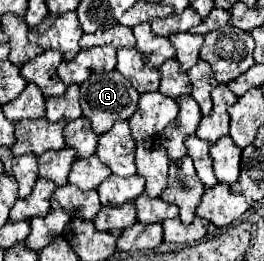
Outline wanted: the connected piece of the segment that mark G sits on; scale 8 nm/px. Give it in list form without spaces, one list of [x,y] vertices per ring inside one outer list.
[[[117,70],[93,74],[81,84],[83,116],[91,120],[93,130],[103,134],[117,120],[129,120],[137,108],[139,92]]]

